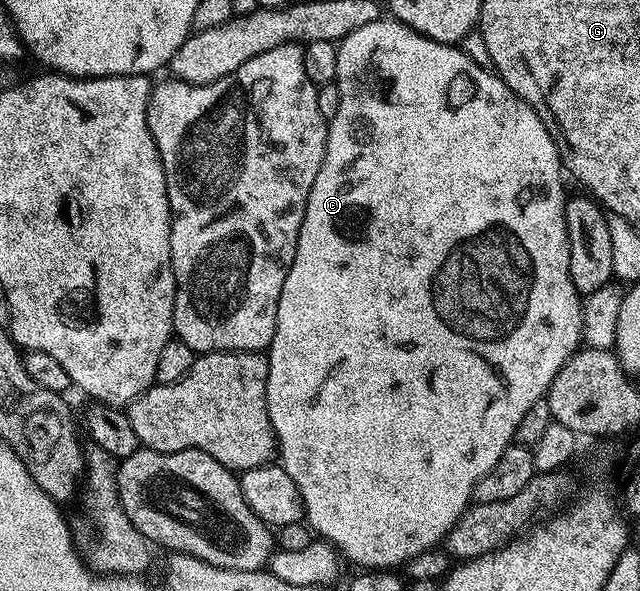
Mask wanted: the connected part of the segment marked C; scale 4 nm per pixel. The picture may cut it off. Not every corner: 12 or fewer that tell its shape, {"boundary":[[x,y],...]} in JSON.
{"boundary":[[391,16],[268,347],[304,518],[437,547],[582,342],[564,167]]}

